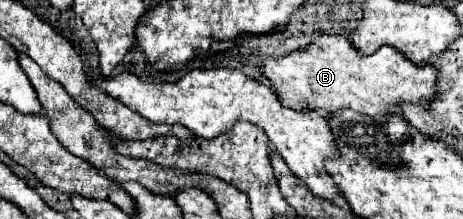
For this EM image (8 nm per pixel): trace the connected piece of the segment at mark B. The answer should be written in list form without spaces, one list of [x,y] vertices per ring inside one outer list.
[[[321,35],[305,49],[293,51],[281,59],[267,59],[261,69],[285,107],[295,111],[319,111],[321,115],[349,107],[375,121],[385,121],[387,113],[401,101],[427,105],[437,87],[437,69],[431,65],[413,65],[397,53],[397,49],[387,45],[363,57],[343,35]]]

